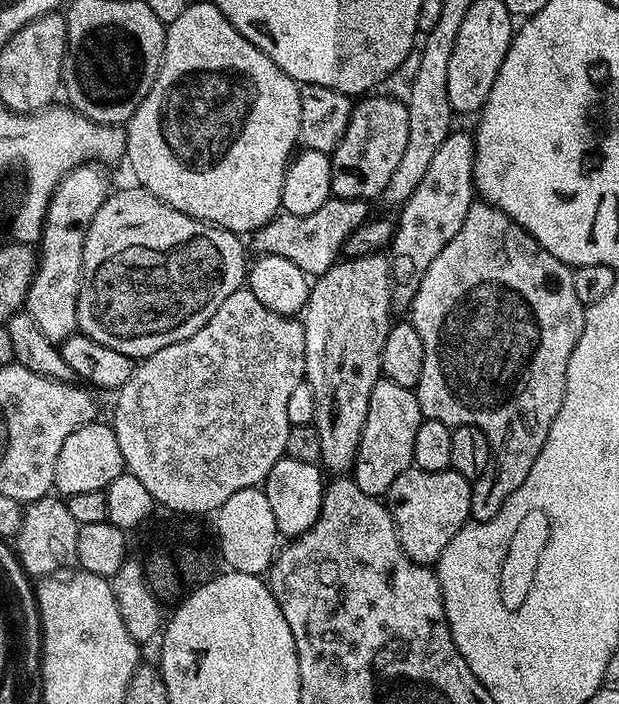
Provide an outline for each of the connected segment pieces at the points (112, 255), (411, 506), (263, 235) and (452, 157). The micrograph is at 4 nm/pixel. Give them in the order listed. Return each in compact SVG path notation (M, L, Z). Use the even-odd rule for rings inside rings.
M131 186L132 188L124 188L121 192L113 191L102 202L102 206L98 210L98 214L94 214L94 222L90 222L90 230L86 234L86 246L82 250L82 282L80 283L80 297L78 298L78 322L76 323L77 329L83 335L88 336L94 342L98 342L102 346L110 346L110 350L118 350L118 354L126 354L133 358L143 358L154 354L158 350L162 350L166 346L170 346L174 342L182 342L186 338L190 338L190 334L198 334L198 330L202 330L202 326L206 326L206 322L210 322L210 318L214 314L214 310L218 310L218 306L222 306L222 302L226 302L226 298L230 298L230 294L234 294L246 280L246 259L244 260L244 248L246 252L246 244L244 244L239 235L234 232L228 232L225 228L217 228L215 224L206 224L202 220L195 220L186 214L182 214L178 210L174 210L166 202L162 202L154 194L150 194L146 189L139 186Z
M413 466L394 478L394 486L390 486L386 504L396 523L402 550L414 562L432 566L442 550L446 550L446 542L458 534L463 524L469 523L472 486L465 476L457 472L427 472Z
M330 198L314 214L290 214L281 211L272 217L267 224L257 228L250 236L250 248L253 253L269 256L278 254L290 258L294 266L298 266L309 277L321 276L326 270L341 259L346 238L364 221L369 219L369 201L366 200L342 200ZM252 240L252 244L251 244Z
M453 130L448 133L446 142L438 146L434 159L426 169L426 174L418 186L414 186L414 194L399 205L400 220L395 221L396 235L390 245L390 263L392 266L392 302L397 309L407 309L412 303L420 275L438 258L438 253L454 234L466 222L466 214L474 202L474 185L472 167L476 141L473 133Z

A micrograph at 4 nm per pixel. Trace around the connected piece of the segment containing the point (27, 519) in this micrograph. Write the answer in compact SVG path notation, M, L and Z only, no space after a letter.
M49 494L31 501L24 508L20 532L14 537L16 559L32 578L47 578L63 573L77 563L80 527L70 515L67 503L59 495Z

